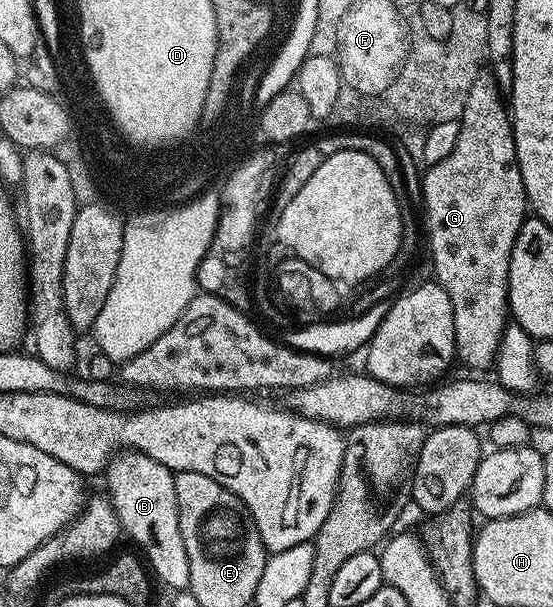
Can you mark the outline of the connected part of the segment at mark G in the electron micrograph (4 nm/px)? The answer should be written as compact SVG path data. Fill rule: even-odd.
M477 76L467 93L467 107L463 107L460 122L459 139L451 155L424 170L421 193L425 196L425 225L429 228L429 253L433 256L432 276L447 291L453 308L456 360L469 369L485 369L497 360L499 343L510 316L509 264L515 239L527 216L527 198L517 162L511 113L492 76Z

